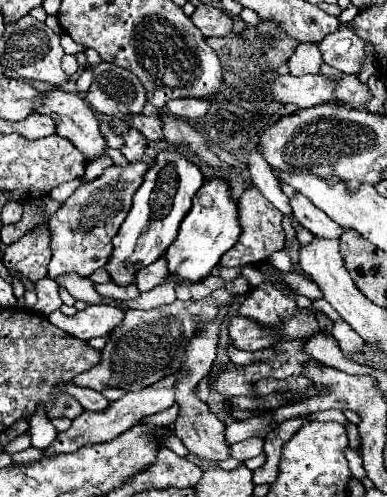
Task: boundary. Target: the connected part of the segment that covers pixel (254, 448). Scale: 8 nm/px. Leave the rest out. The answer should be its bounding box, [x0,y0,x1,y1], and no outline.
[232,438,264,462]

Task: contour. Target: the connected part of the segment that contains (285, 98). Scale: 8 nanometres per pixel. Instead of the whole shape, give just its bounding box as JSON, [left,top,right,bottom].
[274,74,336,108]

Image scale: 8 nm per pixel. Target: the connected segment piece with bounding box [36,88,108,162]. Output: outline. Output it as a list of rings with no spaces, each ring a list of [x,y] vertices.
[[[58,88],[48,90],[48,92],[46,92],[46,102],[44,102],[42,106],[38,106],[36,112],[52,116],[52,118],[56,120],[56,132],[58,132],[58,136],[70,140],[70,142],[86,156],[88,162],[106,156],[106,148],[108,148],[108,146],[106,146],[106,140],[104,140],[104,136],[102,136],[102,132],[100,132],[100,124],[98,124],[98,120],[94,118],[92,108],[90,108],[90,106],[86,104],[86,100],[80,98],[78,94],[62,92],[62,90],[58,90]]]

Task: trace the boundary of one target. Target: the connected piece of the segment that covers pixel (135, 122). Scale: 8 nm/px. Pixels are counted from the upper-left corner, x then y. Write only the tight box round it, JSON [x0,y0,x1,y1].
[124,114,164,140]

